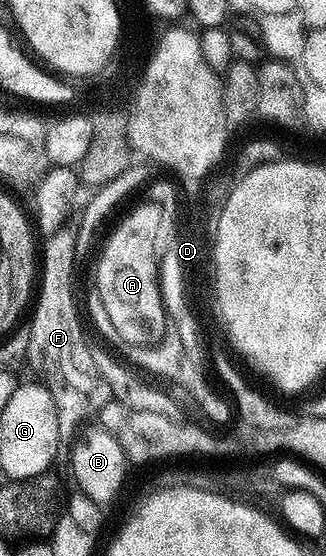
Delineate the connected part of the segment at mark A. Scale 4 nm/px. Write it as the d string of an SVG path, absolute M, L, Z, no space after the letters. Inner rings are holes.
M155 208L131 212L131 218L120 216L103 241L99 262L95 265L94 292L101 295L101 307L109 315L115 337L124 345L153 345L168 332L167 314L159 293L158 263L149 254L157 227Z

